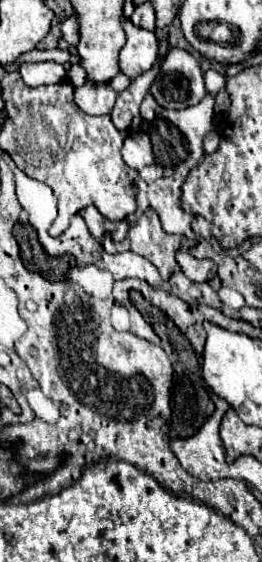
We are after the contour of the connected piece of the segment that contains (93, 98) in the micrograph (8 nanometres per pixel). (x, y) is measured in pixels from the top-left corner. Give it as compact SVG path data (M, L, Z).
M74 93L74 103L88 115L110 115L116 93Z

